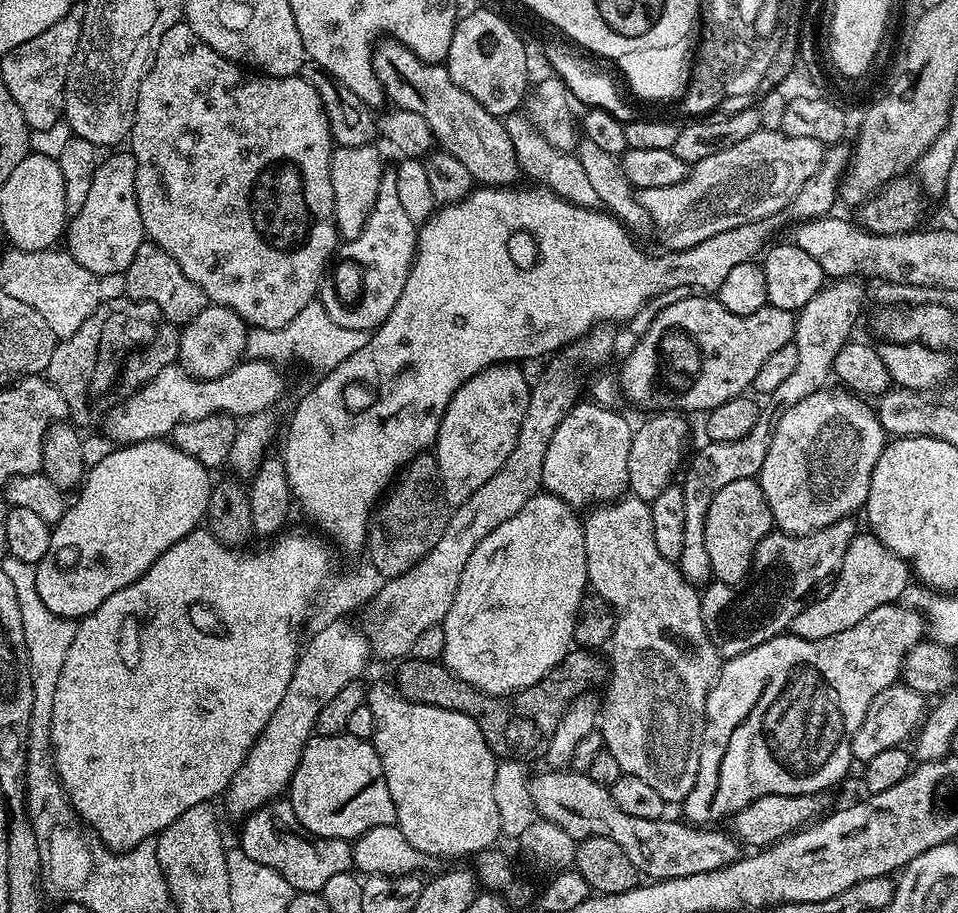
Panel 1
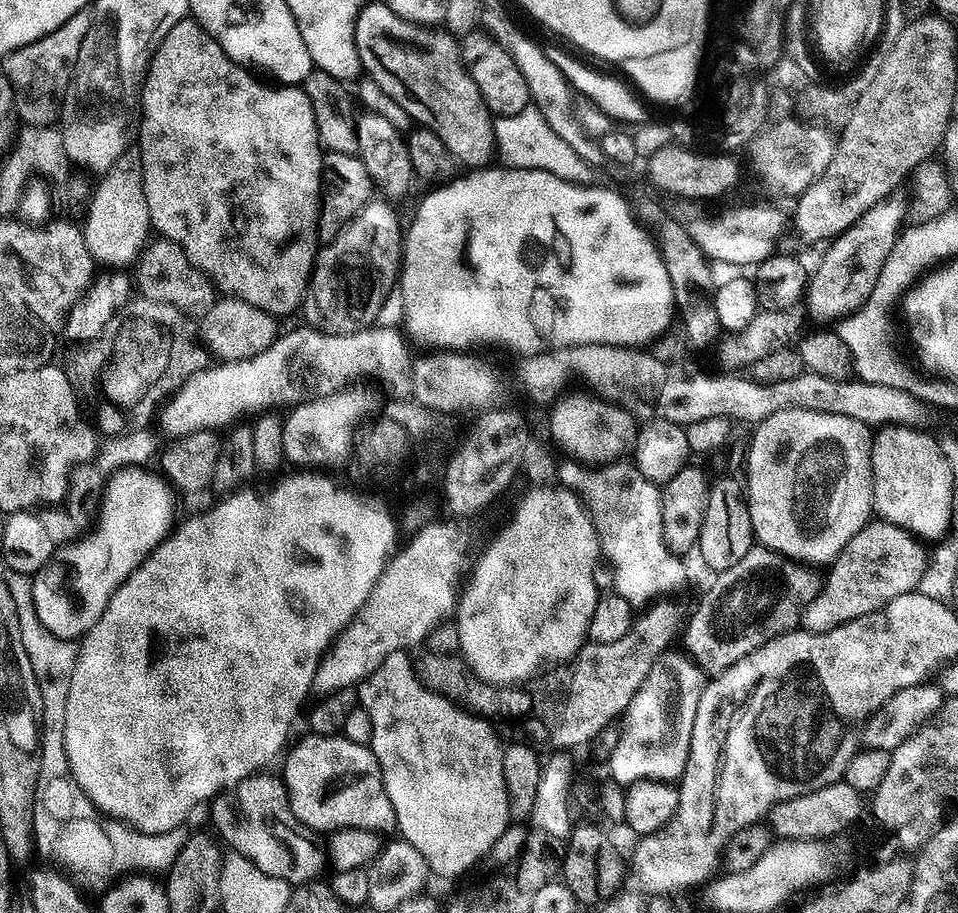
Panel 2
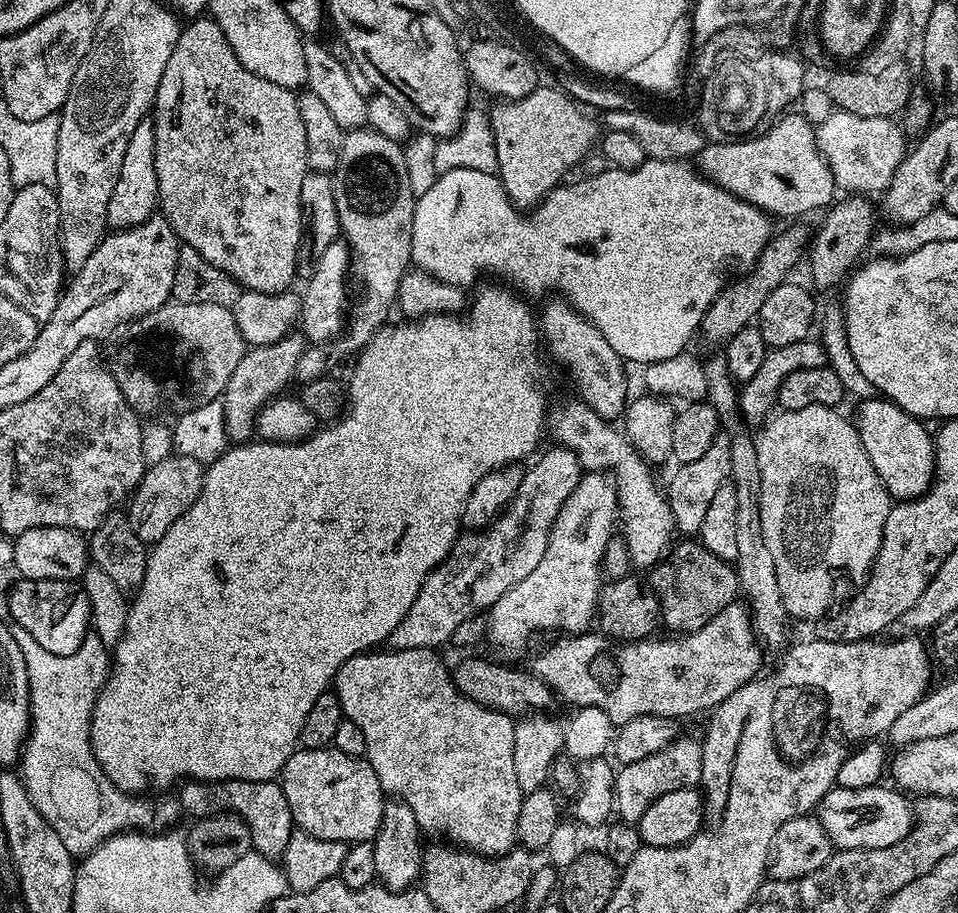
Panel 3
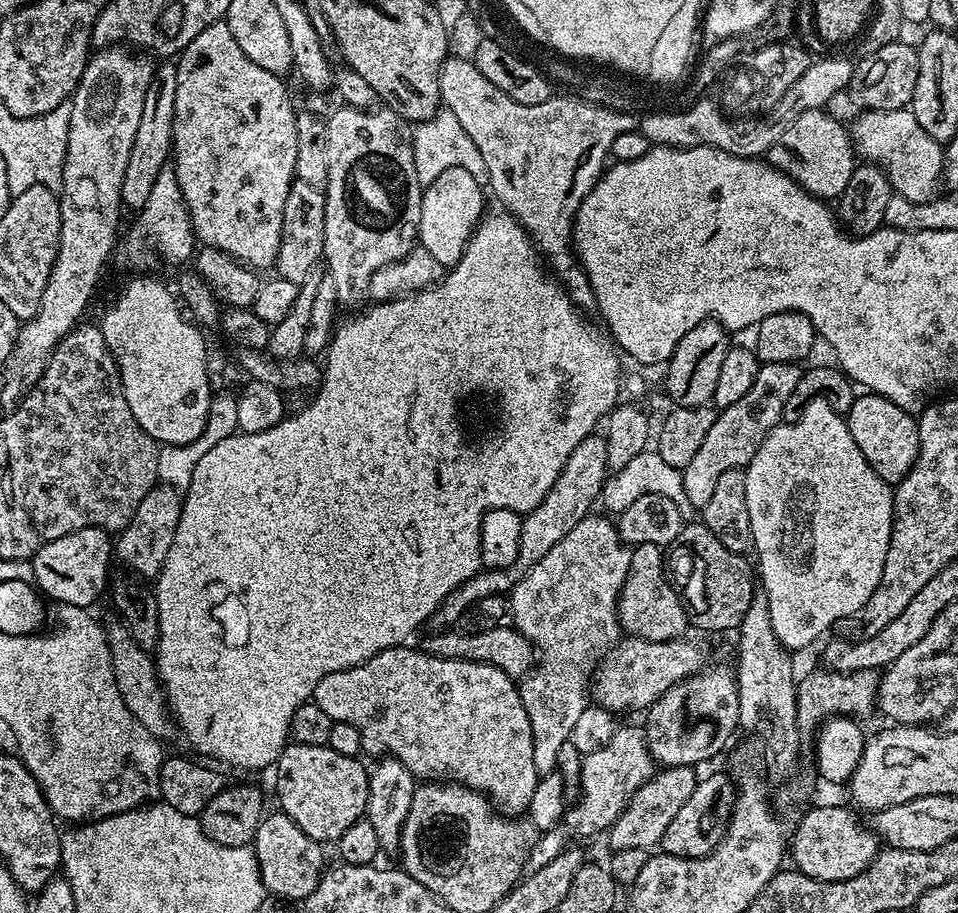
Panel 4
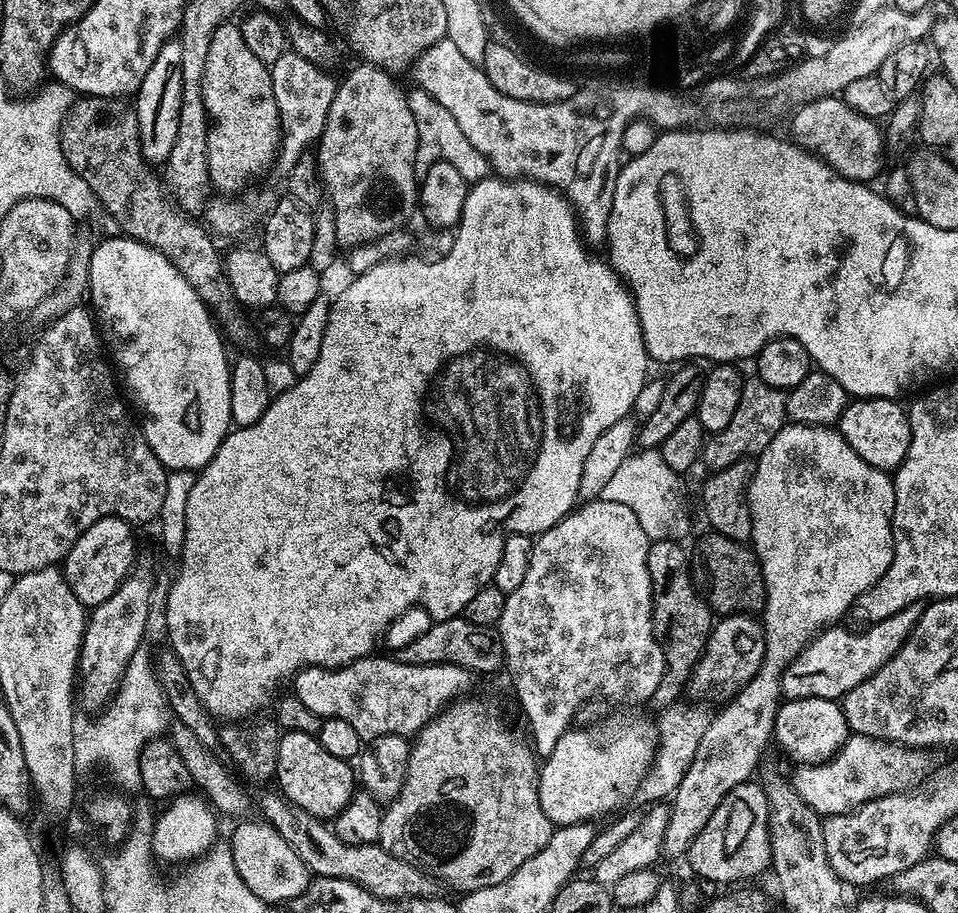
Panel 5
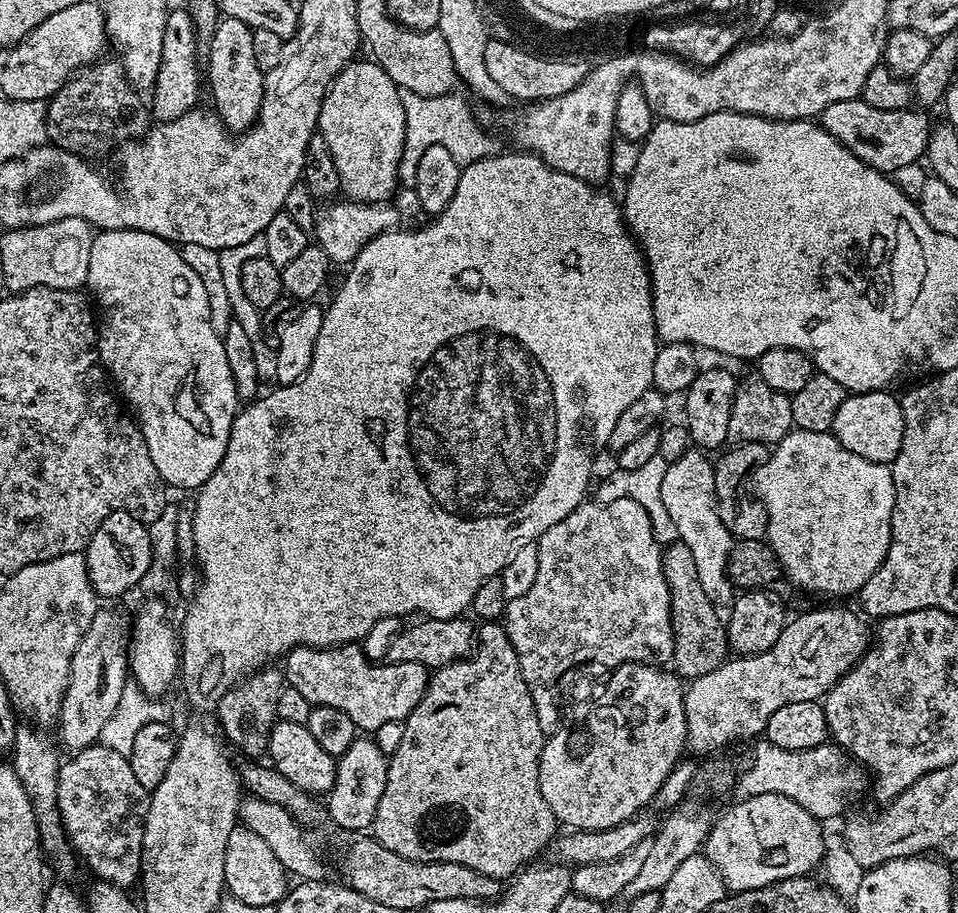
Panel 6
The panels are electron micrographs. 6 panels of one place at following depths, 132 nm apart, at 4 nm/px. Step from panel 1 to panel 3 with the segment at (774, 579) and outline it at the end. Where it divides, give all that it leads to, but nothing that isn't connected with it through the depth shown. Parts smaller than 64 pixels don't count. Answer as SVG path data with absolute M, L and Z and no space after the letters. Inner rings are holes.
M733 602L719 612L706 626L697 632L676 634L672 640L649 638L639 642L628 642L616 652L616 657L608 653L609 641L599 631L589 630L579 634L564 634L553 644L548 644L532 660L530 671L549 688L557 697L577 709L597 707L610 718L612 725L619 726L634 718L643 716L692 716L695 712L707 713L717 708L734 690L757 675L760 666L760 648L758 637L752 630L752 617L745 605Z

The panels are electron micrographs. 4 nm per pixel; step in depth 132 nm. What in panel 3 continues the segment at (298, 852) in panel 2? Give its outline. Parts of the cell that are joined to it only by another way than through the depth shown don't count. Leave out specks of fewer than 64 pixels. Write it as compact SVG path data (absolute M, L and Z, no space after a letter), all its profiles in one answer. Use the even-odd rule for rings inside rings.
M188 780L179 785L178 791L180 791L178 793L180 811L185 817L203 818L205 816L215 816L217 812L231 810L246 822L246 826L250 830L254 851L273 862L279 861L283 857L286 842L290 842L294 831L290 806L286 802L283 783L276 780Z

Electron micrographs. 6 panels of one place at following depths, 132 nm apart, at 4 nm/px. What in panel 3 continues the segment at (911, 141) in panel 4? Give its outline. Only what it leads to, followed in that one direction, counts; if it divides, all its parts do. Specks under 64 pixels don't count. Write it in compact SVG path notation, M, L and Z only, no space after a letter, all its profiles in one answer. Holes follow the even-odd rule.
M833 110L824 122L815 125L816 144L834 174L837 189L848 194L880 194L890 186L906 155L905 129L896 122L886 116L866 118Z

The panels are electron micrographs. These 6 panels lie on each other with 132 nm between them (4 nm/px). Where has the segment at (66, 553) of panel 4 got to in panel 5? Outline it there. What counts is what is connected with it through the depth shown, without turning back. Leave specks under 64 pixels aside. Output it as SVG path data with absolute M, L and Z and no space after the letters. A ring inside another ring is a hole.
M107 516L94 522L94 526L83 532L74 546L70 546L62 561L64 581L85 609L91 610L106 602L106 598L110 598L110 594L114 594L114 590L118 590L121 582L133 571L132 558L136 554L136 540L132 532L133 525L127 520Z

